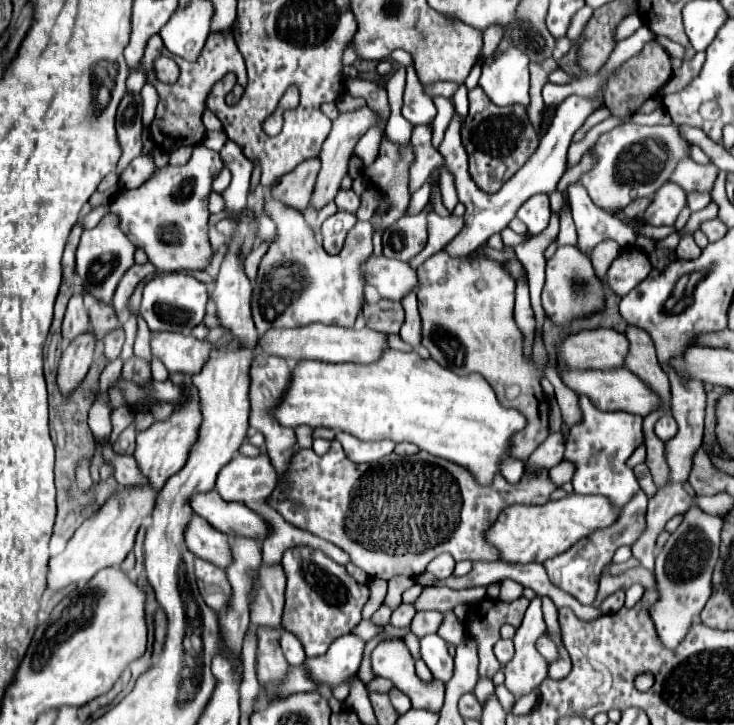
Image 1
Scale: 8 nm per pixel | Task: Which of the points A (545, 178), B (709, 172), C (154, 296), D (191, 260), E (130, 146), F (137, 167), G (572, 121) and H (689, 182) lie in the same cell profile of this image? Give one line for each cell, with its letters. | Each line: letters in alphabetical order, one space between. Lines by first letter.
A G
B H
C
D
E
F

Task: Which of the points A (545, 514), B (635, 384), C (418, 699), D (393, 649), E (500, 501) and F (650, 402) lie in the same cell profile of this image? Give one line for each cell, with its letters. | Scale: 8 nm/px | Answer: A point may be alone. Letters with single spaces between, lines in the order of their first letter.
A
B F
C D
E

